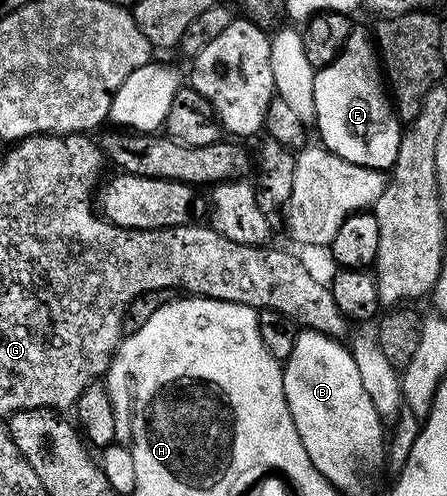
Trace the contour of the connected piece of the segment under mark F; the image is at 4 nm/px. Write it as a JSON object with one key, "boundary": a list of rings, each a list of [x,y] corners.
{"boundary":[[[361,25],[354,26],[335,61],[331,61],[316,72],[313,118],[315,128],[317,127],[318,133],[321,134],[320,142],[331,153],[343,157],[343,161],[351,161],[355,165],[363,165],[376,171],[385,171],[397,162],[403,124],[397,117],[383,78],[383,68],[379,62],[374,36],[370,32],[368,35]]]}

